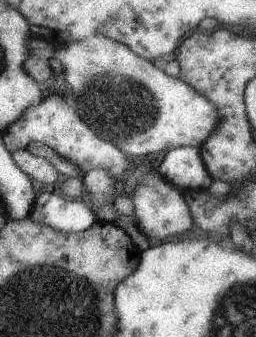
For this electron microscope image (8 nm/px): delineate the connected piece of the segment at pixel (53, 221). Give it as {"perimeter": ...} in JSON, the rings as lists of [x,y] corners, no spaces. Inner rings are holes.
{"perimeter":[[[42,191],[35,199],[28,218],[65,233],[86,230],[95,221],[95,215],[85,200],[73,201],[49,191]]]}

